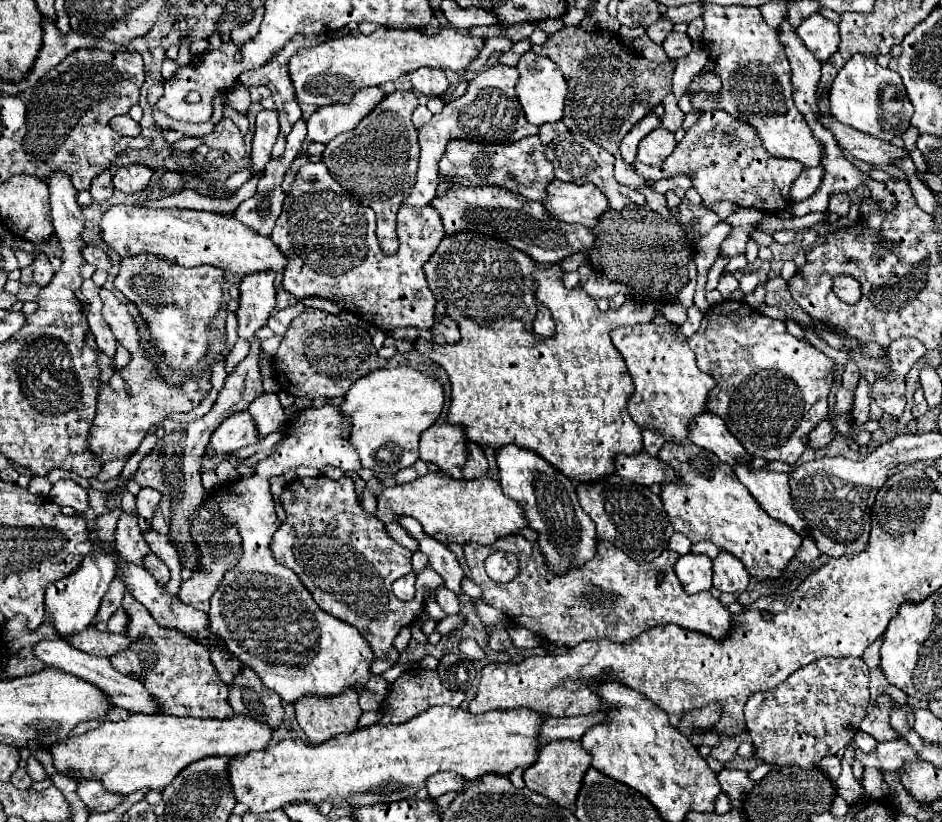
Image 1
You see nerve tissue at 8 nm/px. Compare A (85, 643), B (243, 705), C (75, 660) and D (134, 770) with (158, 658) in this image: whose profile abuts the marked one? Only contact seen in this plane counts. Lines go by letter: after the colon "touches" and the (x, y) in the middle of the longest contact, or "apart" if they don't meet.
A: touches (124, 648)
B: touches (228, 700)
C: touches (136, 679)
D: touches (193, 717)

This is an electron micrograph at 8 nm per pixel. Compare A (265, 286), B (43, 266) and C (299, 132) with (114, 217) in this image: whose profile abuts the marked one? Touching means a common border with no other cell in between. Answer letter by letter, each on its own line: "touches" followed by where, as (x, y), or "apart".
A: touches (259, 271)
B: apart
C: touches (249, 227)

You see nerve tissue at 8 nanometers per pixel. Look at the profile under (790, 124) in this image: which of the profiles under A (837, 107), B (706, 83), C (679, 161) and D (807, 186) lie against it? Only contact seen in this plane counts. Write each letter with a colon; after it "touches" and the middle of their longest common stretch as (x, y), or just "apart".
A: apart
B: touches (714, 90)
C: touches (757, 135)
D: touches (812, 167)

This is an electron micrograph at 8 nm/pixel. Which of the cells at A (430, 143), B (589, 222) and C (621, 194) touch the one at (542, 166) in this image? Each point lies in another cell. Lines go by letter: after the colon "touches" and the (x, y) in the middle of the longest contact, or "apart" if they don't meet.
A: touches (478, 142)
B: touches (546, 188)
C: touches (550, 161)

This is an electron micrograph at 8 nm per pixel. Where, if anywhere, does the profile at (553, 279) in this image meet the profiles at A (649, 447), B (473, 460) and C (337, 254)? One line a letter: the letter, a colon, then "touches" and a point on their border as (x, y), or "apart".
A: touches (641, 440)
B: touches (475, 442)
C: touches (424, 272)

